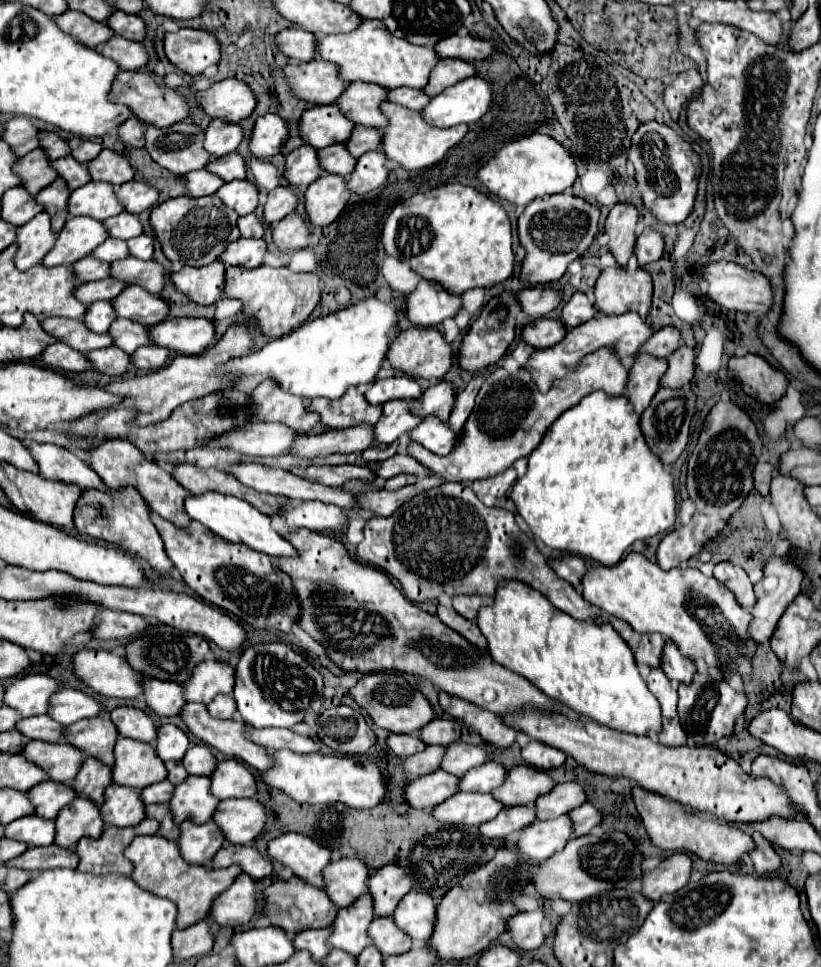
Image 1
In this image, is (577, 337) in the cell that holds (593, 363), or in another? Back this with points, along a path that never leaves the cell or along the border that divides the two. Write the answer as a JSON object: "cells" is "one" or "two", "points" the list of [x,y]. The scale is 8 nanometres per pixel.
{"cells":"two","points":[[574,369],[579,365],[580,360],[584,359],[584,356],[606,347]]}

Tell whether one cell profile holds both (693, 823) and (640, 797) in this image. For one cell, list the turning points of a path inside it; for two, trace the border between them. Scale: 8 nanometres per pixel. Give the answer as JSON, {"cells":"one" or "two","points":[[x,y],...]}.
{"cells":"one","points":[[667,812]]}

